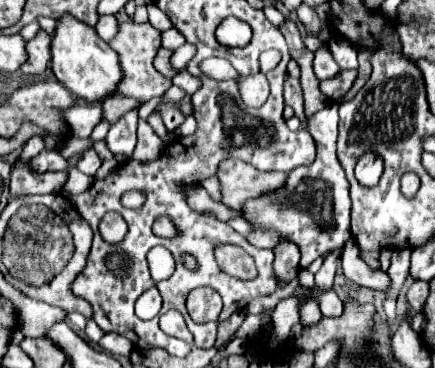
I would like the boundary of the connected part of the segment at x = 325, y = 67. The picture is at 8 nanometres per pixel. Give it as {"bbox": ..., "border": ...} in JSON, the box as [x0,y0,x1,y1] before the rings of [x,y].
{"bbox":[314,48,340,80],"border":[[[322,48],[316,52],[316,58],[314,58],[314,74],[320,78],[320,80],[326,80],[326,78],[332,78],[340,72],[340,66],[334,62],[332,54],[328,48]]]}

